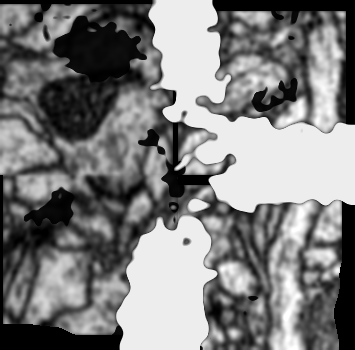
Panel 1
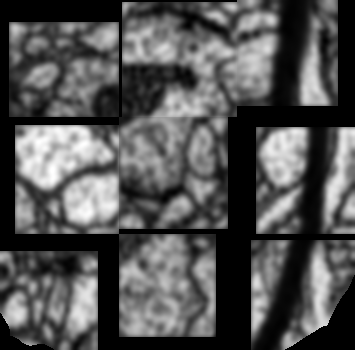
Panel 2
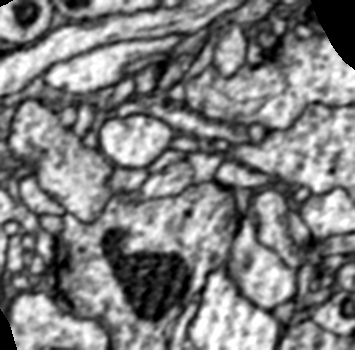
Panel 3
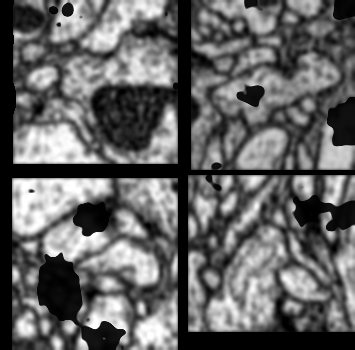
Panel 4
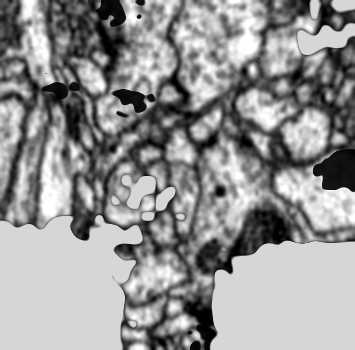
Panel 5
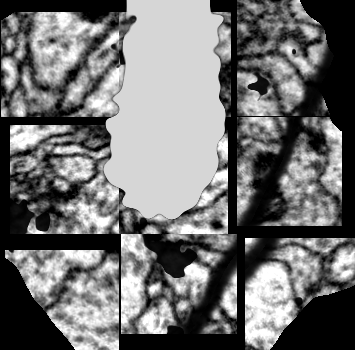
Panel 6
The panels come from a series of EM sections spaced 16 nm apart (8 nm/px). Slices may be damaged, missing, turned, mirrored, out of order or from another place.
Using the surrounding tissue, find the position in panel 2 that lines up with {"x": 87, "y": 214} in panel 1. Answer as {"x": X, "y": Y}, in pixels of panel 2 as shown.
{"x": 119, "y": 215}

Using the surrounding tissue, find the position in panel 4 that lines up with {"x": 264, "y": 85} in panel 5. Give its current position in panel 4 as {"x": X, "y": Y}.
{"x": 127, "y": 288}

